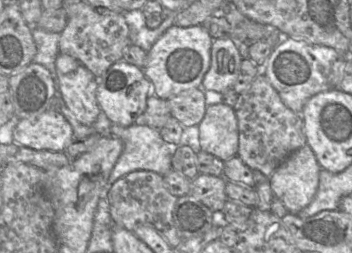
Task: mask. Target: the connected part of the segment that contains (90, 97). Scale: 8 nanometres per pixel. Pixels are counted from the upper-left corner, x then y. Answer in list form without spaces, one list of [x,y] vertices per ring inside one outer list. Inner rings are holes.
[[[59,53],[55,65],[66,106],[81,124],[93,125],[101,111],[97,100],[97,77],[68,54]]]

